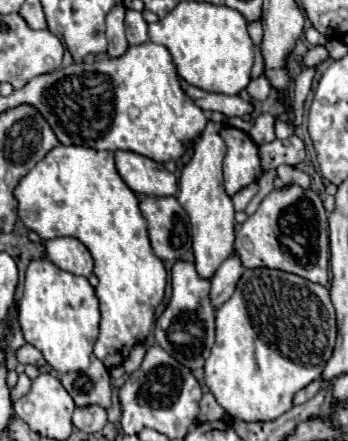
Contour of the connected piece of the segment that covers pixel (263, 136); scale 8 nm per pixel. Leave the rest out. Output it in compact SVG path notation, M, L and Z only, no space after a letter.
M260 114L256 116L254 120L254 126L250 130L250 138L260 146L264 142L272 142L276 136L274 136L274 124L276 124L276 118L272 114Z

